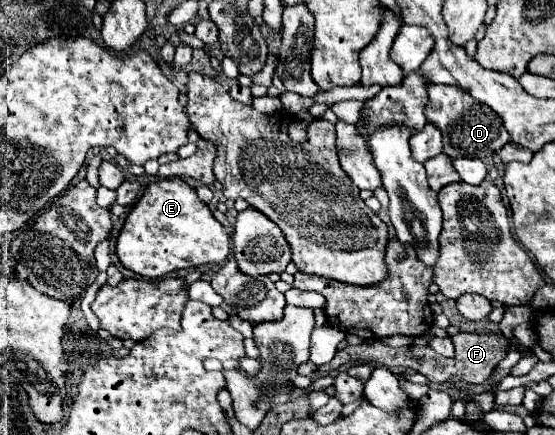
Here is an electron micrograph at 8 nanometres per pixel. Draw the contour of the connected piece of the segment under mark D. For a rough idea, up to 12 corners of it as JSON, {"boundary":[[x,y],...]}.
{"boundary":[[428,85],[426,119],[448,157],[488,159],[510,141],[488,105]]}

